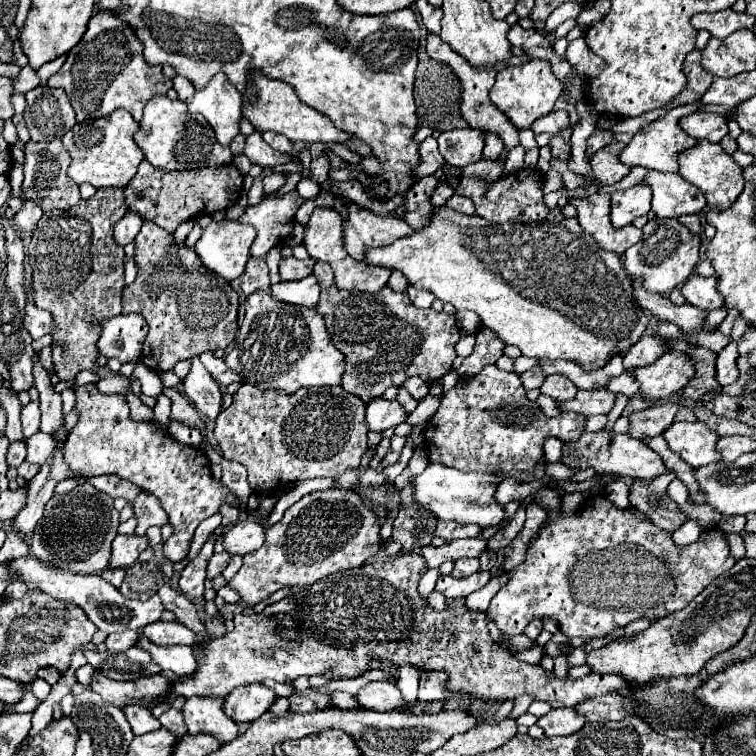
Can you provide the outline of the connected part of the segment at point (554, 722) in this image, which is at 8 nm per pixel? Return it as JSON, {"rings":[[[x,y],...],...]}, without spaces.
{"rings":[[[551,709],[545,717],[537,721],[537,725],[545,731],[547,737],[563,737],[579,731],[585,725],[585,719],[569,709]]]}

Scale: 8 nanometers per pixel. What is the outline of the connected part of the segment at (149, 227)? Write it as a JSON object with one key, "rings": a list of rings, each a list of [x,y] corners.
{"rings":[[[145,221],[145,225],[143,225],[141,231],[139,231],[139,235],[135,237],[135,263],[137,263],[139,273],[137,273],[137,279],[135,279],[129,287],[123,289],[123,313],[139,313],[139,315],[143,315],[143,319],[145,319],[147,325],[149,325],[149,335],[147,335],[145,345],[143,345],[143,357],[141,357],[141,363],[145,363],[147,367],[151,367],[153,371],[171,371],[173,365],[175,365],[177,361],[191,359],[191,357],[195,357],[195,355],[199,355],[199,353],[205,353],[205,351],[225,349],[225,347],[235,339],[235,333],[237,333],[238,330],[237,316],[239,309],[239,295],[235,293],[235,289],[229,285],[229,281],[225,281],[223,277],[219,277],[219,275],[207,271],[207,269],[201,265],[201,261],[197,259],[197,255],[195,255],[193,249],[185,249],[183,243],[181,243],[181,245],[175,245],[171,233],[163,231],[161,227],[157,227],[157,225],[151,223],[151,221]]]}

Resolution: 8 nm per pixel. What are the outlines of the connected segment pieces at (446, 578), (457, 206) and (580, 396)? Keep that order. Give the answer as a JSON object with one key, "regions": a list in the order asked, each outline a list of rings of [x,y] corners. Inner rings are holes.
{"regions":[[[[477,571],[477,573],[463,577],[463,579],[457,579],[457,577],[451,577],[451,575],[439,575],[435,589],[445,593],[445,597],[449,597],[449,599],[467,597],[469,593],[481,589],[489,581],[489,577],[491,577],[489,571]]],[[[453,193],[453,199],[447,199],[447,207],[459,211],[459,213],[465,213],[465,215],[473,215],[475,213],[475,205],[471,199],[463,197],[463,195],[455,195]]],[[[599,387],[587,391],[581,389],[573,401],[557,403],[557,405],[561,411],[575,411],[589,417],[589,415],[609,413],[613,409],[613,403],[615,403],[615,393],[611,393],[607,387]]]]}

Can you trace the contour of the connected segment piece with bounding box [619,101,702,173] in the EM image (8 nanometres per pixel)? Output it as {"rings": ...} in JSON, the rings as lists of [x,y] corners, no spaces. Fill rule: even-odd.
{"rings":[[[696,101],[691,104],[686,104],[678,106],[670,111],[663,117],[641,127],[633,139],[627,143],[627,147],[623,149],[623,153],[619,155],[619,161],[627,167],[633,167],[633,165],[645,165],[645,167],[651,167],[655,171],[677,171],[677,153],[683,151],[683,149],[689,149],[697,143],[697,139],[689,137],[681,127],[679,127],[679,119],[683,116],[689,115],[696,112],[702,103],[701,101]]]}

